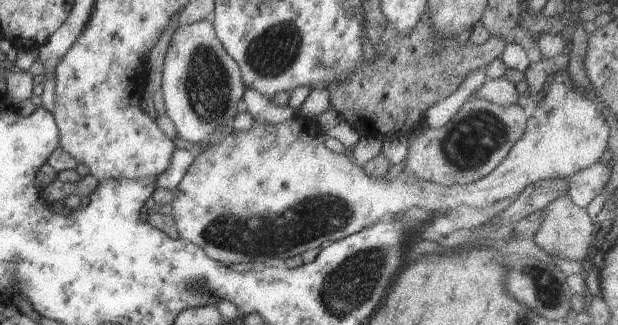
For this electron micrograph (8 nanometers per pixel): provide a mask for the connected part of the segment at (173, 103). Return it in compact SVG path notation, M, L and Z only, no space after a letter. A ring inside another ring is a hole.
M201 20L179 26L160 65L165 115L175 124L179 139L201 145L217 131L231 127L232 120L238 114L238 102L247 89L239 66L225 52L211 21Z

